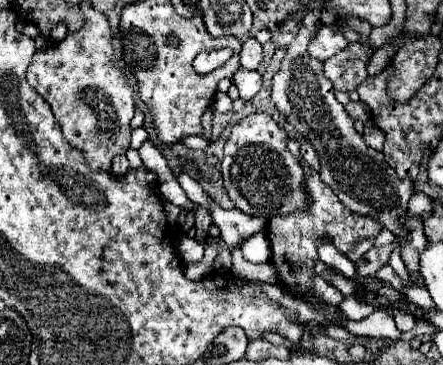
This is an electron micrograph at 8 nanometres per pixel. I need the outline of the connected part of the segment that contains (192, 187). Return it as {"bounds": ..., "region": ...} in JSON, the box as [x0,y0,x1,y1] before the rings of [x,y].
{"bounds":[178,174,208,206],"region":[[[180,174],[180,176],[178,176],[178,182],[180,182],[180,186],[184,188],[184,192],[188,194],[188,198],[190,198],[192,202],[198,202],[198,204],[204,204],[204,206],[206,206],[208,194],[204,194],[202,186],[200,186],[194,178],[190,178],[188,174]]]}

